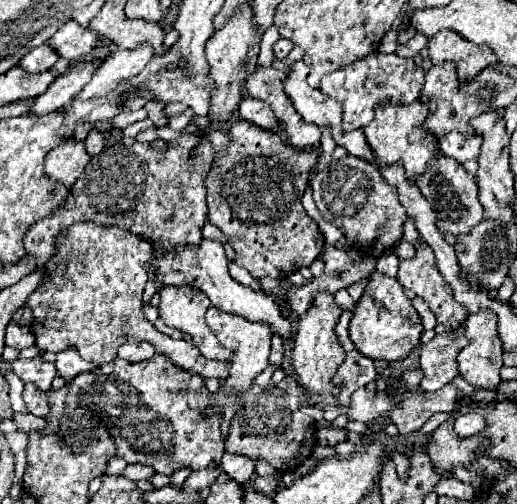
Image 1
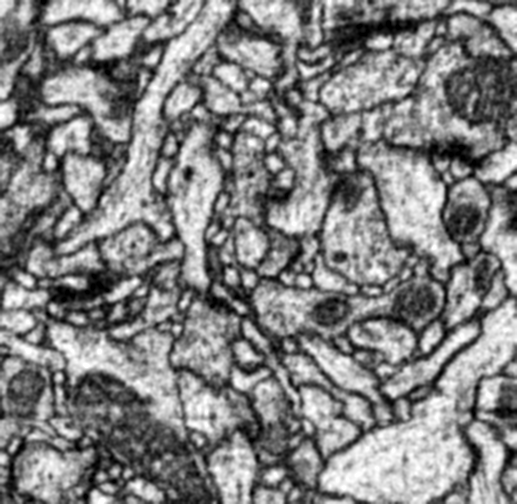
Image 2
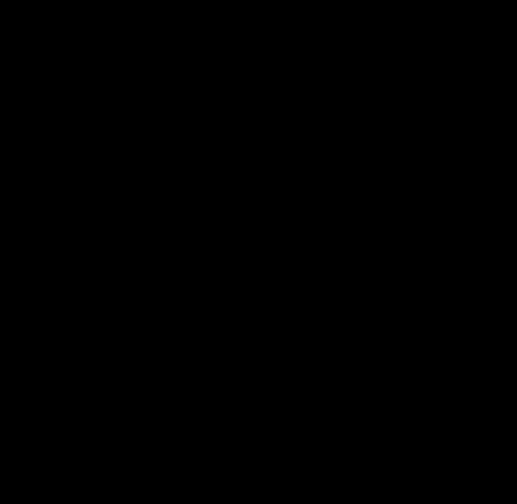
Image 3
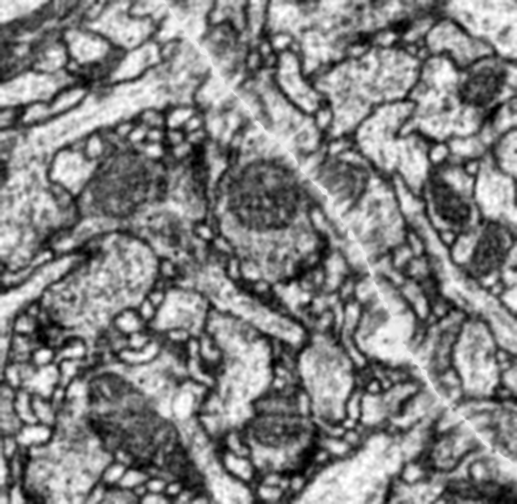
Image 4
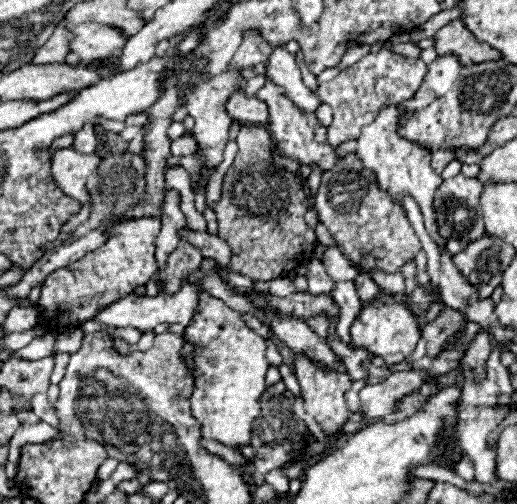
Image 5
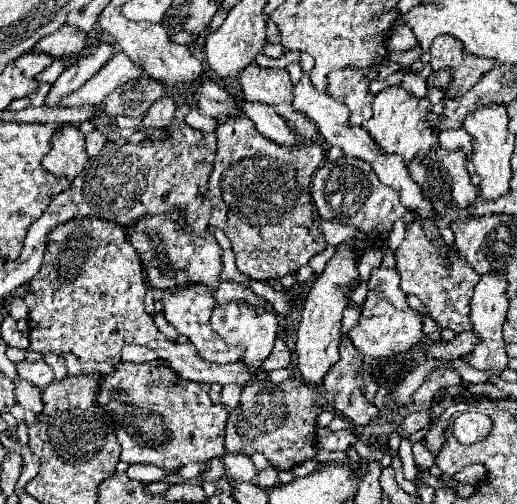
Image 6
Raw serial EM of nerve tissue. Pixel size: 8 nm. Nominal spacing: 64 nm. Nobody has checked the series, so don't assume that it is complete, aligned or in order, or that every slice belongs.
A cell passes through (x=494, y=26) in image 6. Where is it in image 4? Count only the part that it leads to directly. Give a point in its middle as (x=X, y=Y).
(x=514, y=30)

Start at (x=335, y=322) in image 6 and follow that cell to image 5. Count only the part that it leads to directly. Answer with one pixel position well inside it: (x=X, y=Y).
(x=324, y=392)

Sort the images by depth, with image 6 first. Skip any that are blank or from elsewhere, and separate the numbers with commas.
6, 1, 4, 5, 2

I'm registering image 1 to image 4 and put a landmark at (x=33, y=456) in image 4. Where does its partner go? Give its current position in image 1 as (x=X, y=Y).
(x=29, y=451)

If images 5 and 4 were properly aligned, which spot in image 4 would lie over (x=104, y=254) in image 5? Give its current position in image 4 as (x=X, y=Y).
(x=108, y=259)

